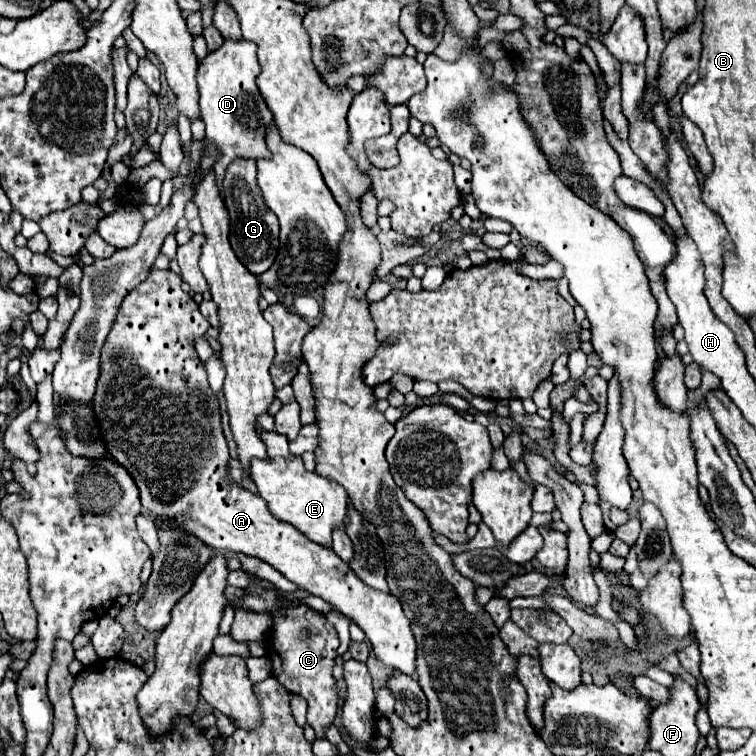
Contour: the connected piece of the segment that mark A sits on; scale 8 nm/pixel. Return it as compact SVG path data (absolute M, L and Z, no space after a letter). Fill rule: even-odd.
M152 268L148 278L124 298L108 340L104 342L102 380L98 380L92 410L108 454L128 470L128 474L140 488L142 512L154 522L174 522L186 534L192 534L200 542L208 544L208 548L212 548L214 552L242 552L246 556L268 562L298 588L304 588L314 596L324 598L338 612L356 622L370 640L378 660L382 660L396 672L418 678L416 640L412 636L410 620L404 616L400 600L390 592L368 588L368 584L364 584L352 572L352 568L348 568L348 564L336 556L332 548L312 544L312 540L300 536L300 532L296 532L292 524L276 520L258 494L228 482L226 468L230 454L220 426L218 400L208 386L206 370L194 350L194 340L202 336L208 326L210 324L200 314L198 304L190 298L188 292L182 290L182 278L172 270Z

